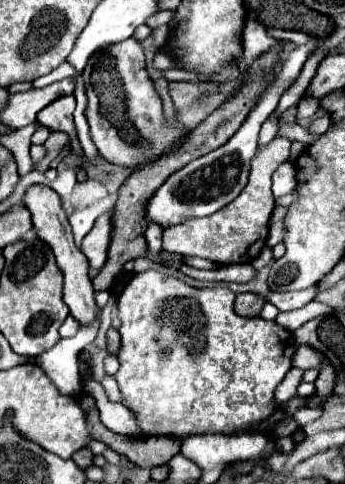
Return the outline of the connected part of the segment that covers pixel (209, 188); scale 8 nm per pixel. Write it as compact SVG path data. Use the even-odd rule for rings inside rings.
M305 44L305 46L299 46L297 50L289 52L279 70L281 80L277 80L277 84L273 88L269 88L269 96L265 96L265 100L261 100L261 104L257 104L257 108L253 108L253 112L249 112L249 116L245 118L241 128L229 138L229 142L193 162L189 162L181 170L173 172L165 180L165 184L161 184L161 188L157 188L157 192L153 192L153 196L145 204L145 220L147 222L155 222L163 230L167 230L175 224L185 222L187 218L209 216L209 214L221 210L223 206L227 206L231 200L235 200L241 194L241 190L247 184L249 164L257 152L259 131L265 118L275 110L275 106L285 90L285 84L289 84L289 80L293 80L293 76L299 76L305 60L309 58L309 52L313 52L315 48L317 48L317 44Z

